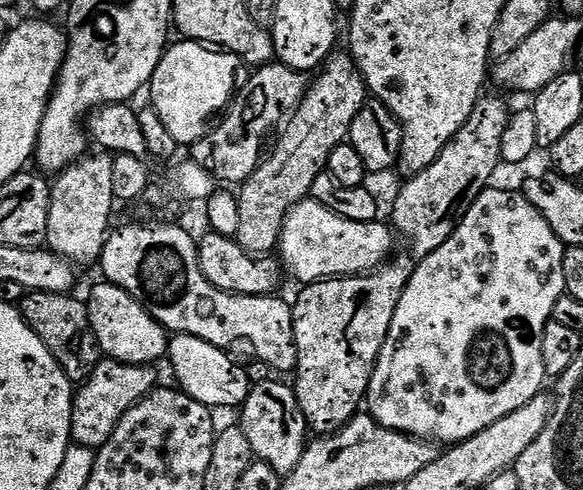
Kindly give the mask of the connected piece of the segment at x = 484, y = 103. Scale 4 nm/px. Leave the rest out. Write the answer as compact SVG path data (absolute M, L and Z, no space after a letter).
M488 95L478 99L471 117L463 125L463 129L455 133L455 137L446 145L439 158L427 165L423 173L404 180L405 184L393 203L392 226L398 236L406 235L409 238L409 247L413 250L415 258L412 259L407 252L398 250L375 271L356 277L322 279L319 283L310 283L300 288L301 296L298 297L297 303L292 304L293 332L297 346L295 390L297 404L310 432L317 431L313 433L318 436L330 435L340 427L346 427L354 415L358 414L360 407L357 406L360 403L362 406L369 394L371 373L377 363L379 349L383 349L387 329L391 329L391 317L395 317L401 290L411 281L418 261L426 259L435 249L439 249L439 245L443 245L443 241L447 241L447 237L451 237L451 233L457 227L457 220L479 198L481 192L490 186L489 178L492 177L493 170L502 166L501 138L503 129L507 129L511 111L510 108L505 108L503 100Z

